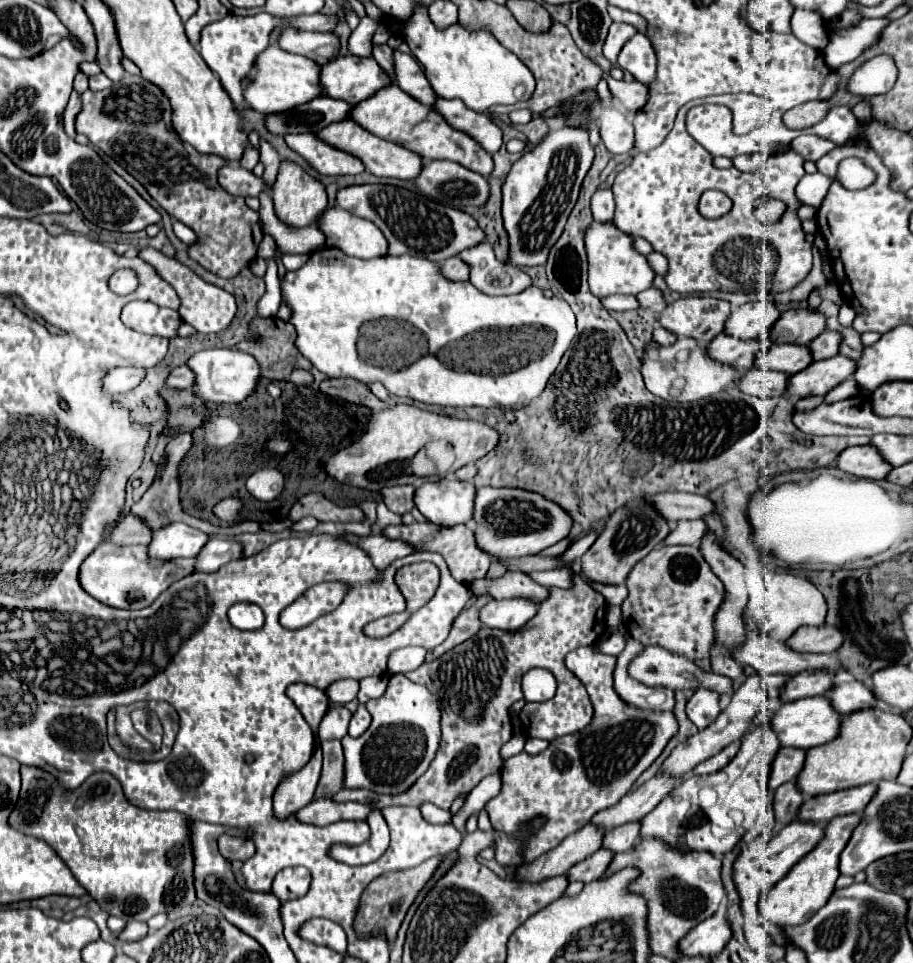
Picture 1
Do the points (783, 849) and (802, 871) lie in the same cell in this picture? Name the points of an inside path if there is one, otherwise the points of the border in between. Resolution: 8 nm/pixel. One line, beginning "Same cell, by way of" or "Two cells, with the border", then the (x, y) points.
Two cells, with the border (758, 904), (768, 889), (771, 889), (779, 880), (782, 880), (797, 862), (800, 862), (819, 845), (819, 842), (821, 842), (825, 835), (824, 825)

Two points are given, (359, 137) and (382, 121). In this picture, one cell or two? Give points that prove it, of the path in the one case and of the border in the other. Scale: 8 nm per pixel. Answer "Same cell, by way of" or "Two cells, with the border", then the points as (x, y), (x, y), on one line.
Two cells, with the border (350, 119), (363, 128), (368, 129), (375, 136), (390, 140), (395, 142), (395, 144), (404, 146), (407, 150), (416, 152), (424, 158), (424, 161)

